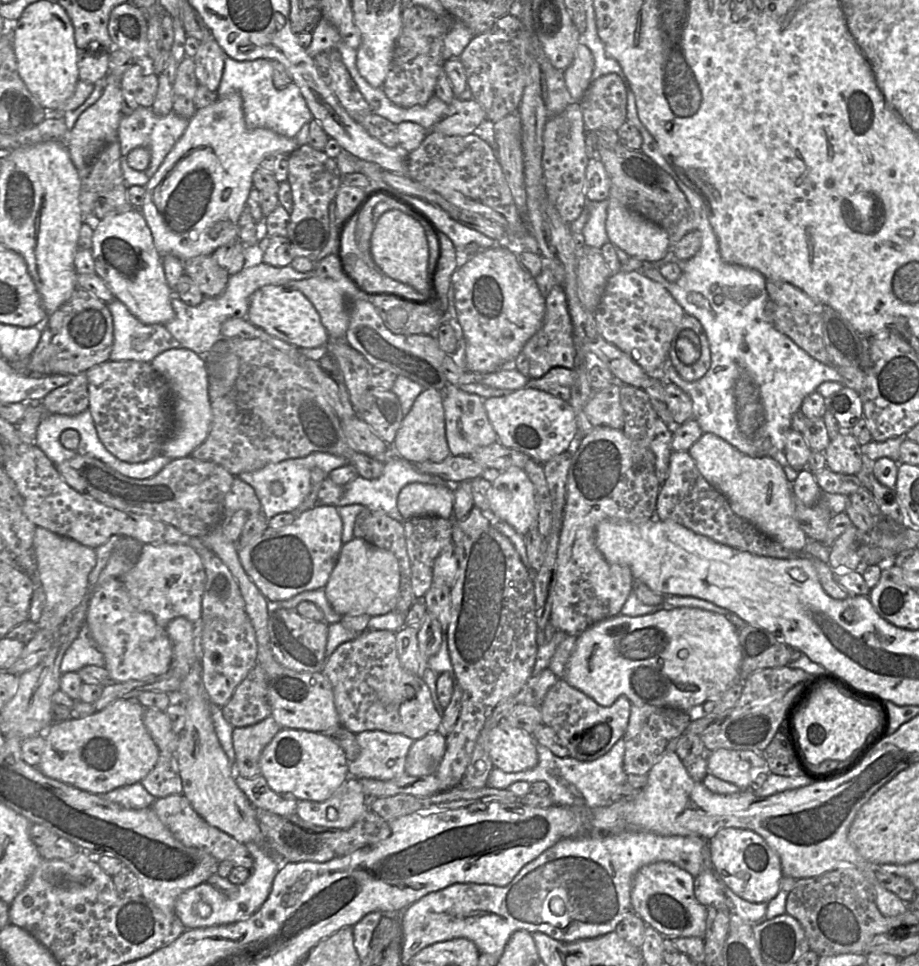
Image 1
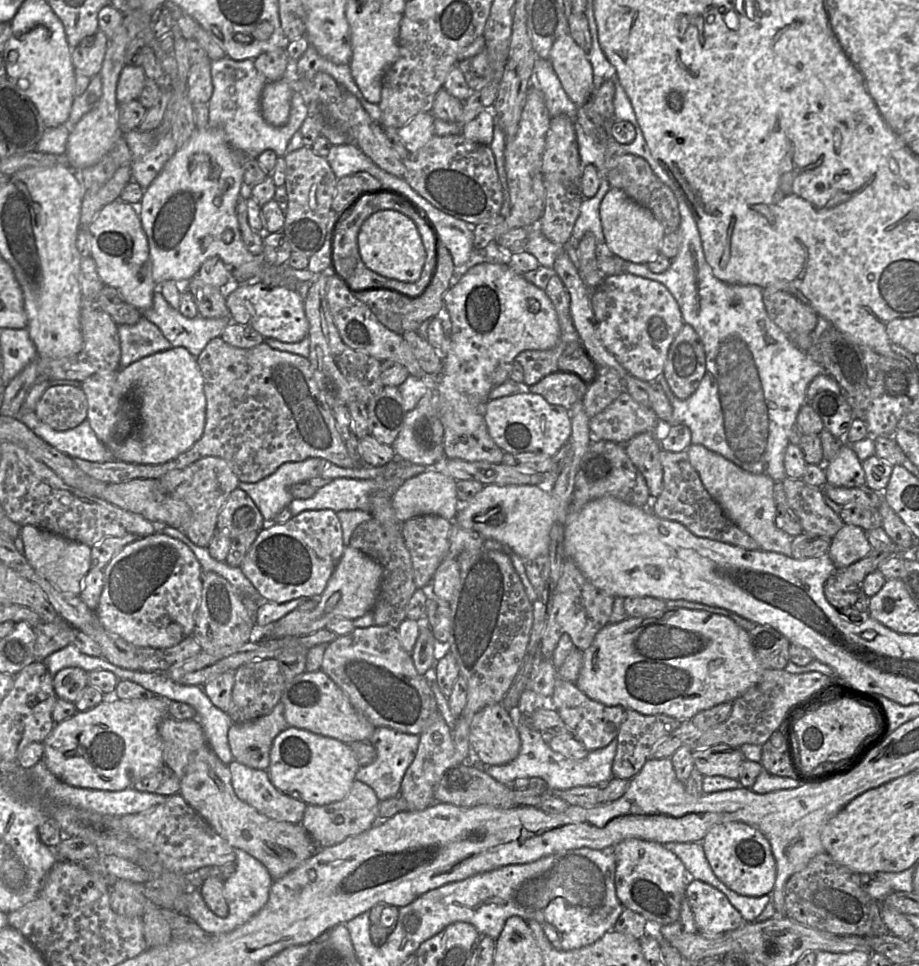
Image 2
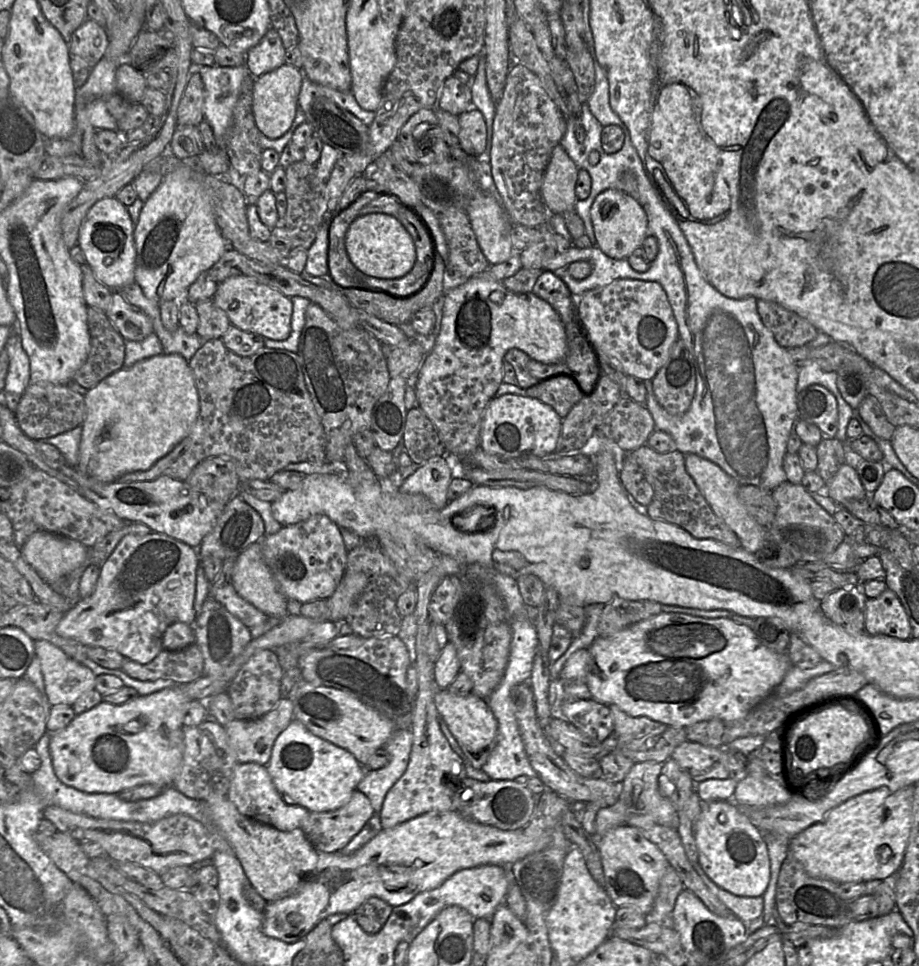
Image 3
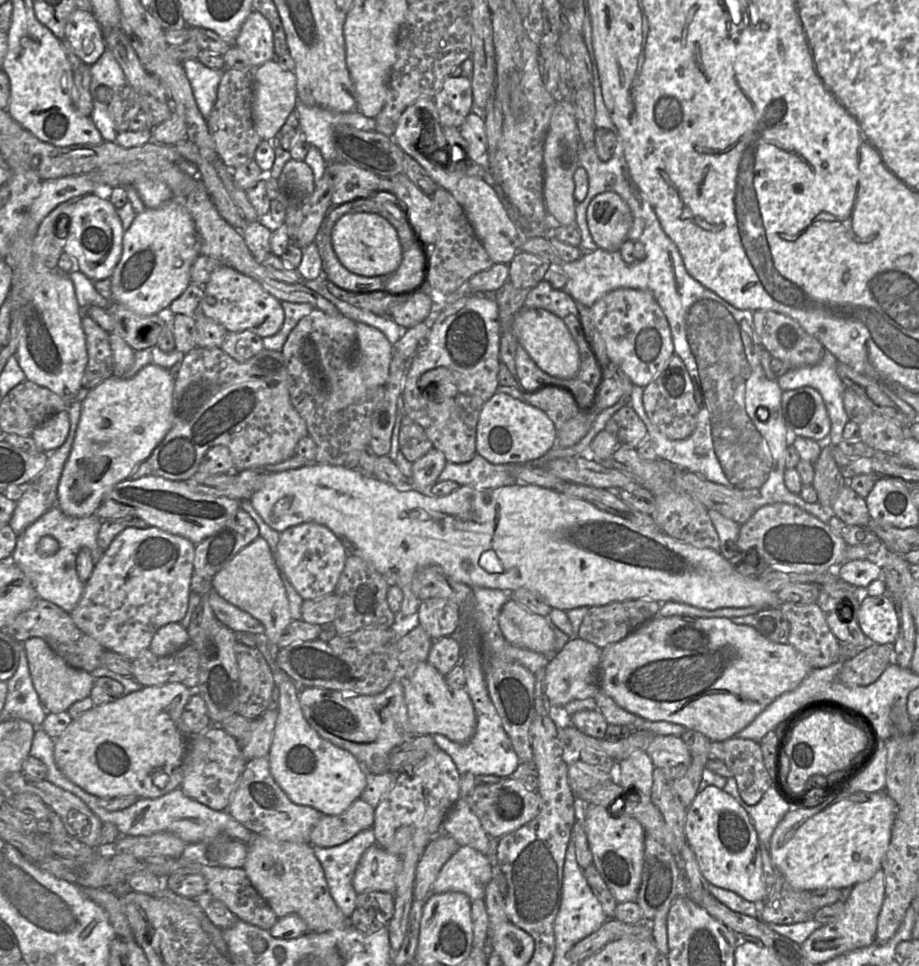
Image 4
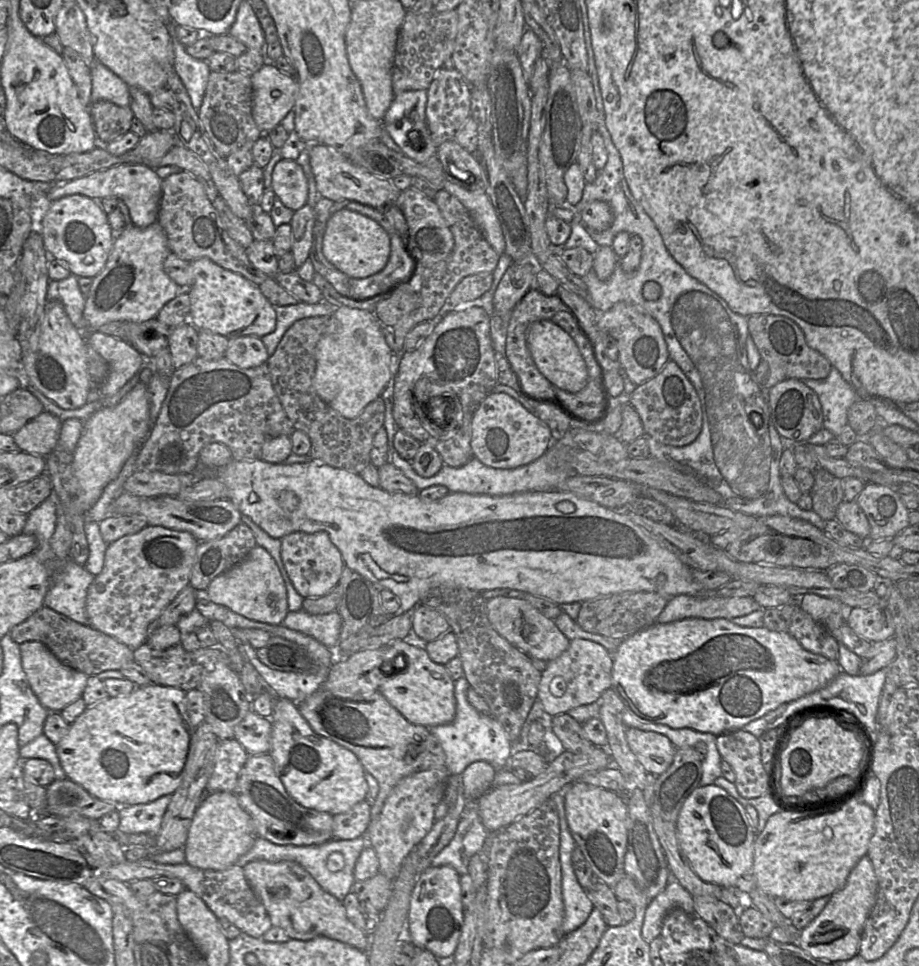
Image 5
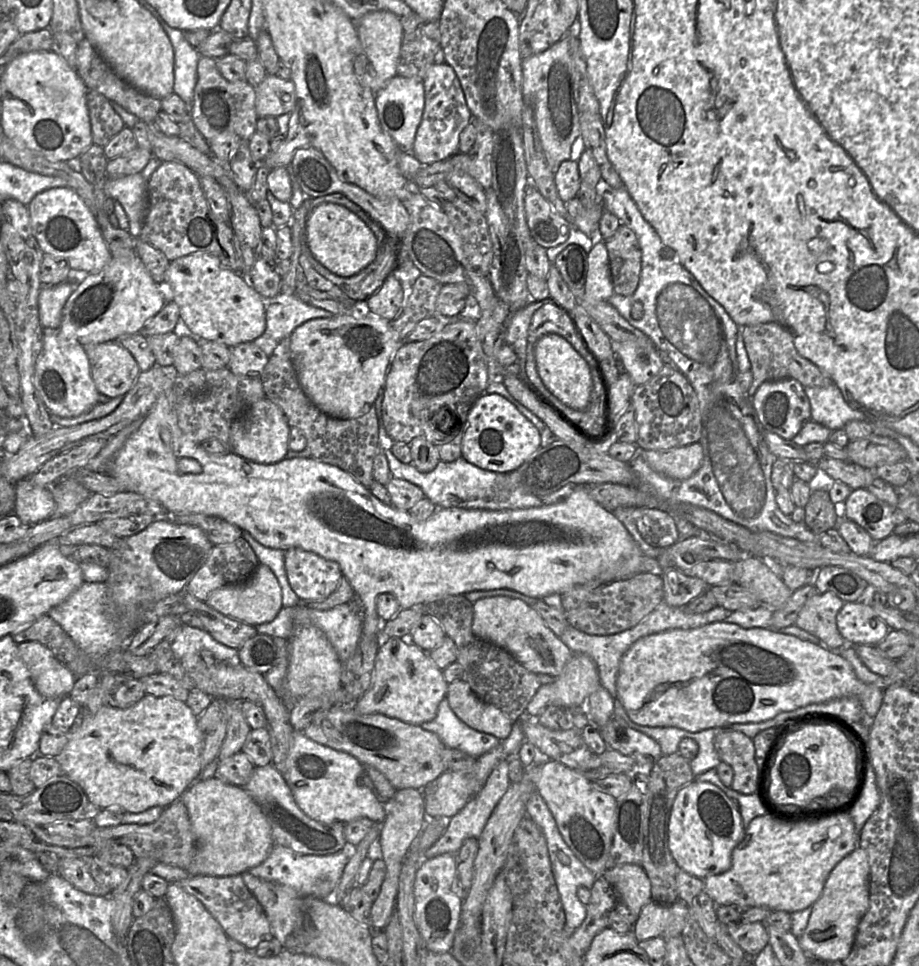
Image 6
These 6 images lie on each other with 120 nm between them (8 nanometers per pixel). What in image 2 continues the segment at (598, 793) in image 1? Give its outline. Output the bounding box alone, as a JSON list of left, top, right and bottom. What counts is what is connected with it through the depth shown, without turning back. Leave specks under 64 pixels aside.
[483,703,617,790]

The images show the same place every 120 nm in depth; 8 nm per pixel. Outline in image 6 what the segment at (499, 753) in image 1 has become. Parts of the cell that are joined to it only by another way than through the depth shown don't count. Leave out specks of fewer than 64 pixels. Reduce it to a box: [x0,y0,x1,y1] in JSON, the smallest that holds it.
[354,636,447,725]

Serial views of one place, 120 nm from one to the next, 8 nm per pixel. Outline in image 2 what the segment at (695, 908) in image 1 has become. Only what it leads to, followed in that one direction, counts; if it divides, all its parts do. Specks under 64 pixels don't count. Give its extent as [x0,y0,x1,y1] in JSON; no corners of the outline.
[612,838,692,927]

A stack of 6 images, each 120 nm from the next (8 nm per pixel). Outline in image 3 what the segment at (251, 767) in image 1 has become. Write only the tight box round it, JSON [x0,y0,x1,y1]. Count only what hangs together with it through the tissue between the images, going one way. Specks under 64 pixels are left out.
[224,698,294,766]

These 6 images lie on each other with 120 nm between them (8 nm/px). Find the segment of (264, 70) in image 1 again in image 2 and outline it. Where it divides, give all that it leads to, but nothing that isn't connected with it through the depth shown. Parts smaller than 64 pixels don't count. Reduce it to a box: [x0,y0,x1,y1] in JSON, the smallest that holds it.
[208,56,309,159]

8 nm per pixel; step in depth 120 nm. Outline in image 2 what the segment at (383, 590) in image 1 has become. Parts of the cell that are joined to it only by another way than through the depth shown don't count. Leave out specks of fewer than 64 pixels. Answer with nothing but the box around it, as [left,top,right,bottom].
[256,546,382,639]

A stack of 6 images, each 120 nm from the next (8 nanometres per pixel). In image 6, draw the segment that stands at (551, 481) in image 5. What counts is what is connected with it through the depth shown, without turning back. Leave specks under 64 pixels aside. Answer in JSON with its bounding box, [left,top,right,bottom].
[383,450,573,510]

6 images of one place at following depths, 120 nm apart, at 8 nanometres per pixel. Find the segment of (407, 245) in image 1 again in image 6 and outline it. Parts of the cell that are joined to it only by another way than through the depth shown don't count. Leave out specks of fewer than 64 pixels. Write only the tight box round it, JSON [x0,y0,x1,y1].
[306,203,377,277]

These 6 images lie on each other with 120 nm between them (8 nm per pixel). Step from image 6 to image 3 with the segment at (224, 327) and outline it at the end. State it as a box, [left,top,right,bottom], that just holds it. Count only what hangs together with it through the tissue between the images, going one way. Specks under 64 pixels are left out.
[212,276,293,341]

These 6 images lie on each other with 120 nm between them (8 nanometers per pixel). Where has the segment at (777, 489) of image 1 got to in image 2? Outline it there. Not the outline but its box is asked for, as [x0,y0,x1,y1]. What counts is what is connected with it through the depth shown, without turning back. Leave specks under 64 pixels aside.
[686,445,793,557]

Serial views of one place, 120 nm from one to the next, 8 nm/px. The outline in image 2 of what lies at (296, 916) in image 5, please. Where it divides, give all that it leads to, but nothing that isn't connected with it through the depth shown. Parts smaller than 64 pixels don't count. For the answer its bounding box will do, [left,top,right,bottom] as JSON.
[179,743,323,879]

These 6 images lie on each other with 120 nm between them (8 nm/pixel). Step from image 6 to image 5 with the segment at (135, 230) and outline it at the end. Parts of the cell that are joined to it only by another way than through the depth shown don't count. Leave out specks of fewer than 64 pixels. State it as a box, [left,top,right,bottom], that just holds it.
[47,164,162,228]

